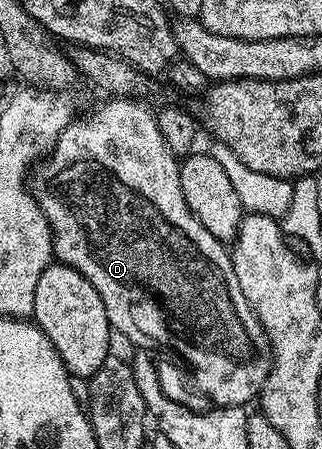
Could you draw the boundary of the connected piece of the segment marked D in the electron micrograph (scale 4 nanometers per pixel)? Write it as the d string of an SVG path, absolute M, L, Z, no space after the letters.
M112 96L104 100L108 102L94 107L85 118L73 117L72 123L61 132L46 157L35 163L30 174L30 189L33 198L40 206L40 211L44 213L52 229L52 252L55 261L74 268L79 274L86 276L86 280L90 280L90 284L94 284L94 292L98 292L98 296L102 296L102 304L106 308L109 327L119 337L121 334L122 337L129 338L136 345L136 348L143 348L148 352L169 350L169 355L175 356L187 367L195 389L209 403L215 404L217 407L247 407L248 401L251 398L253 401L264 389L266 380L272 371L274 359L272 346L268 343L268 333L264 331L264 325L258 320L258 316L252 310L246 296L242 296L238 276L234 276L234 264L229 247L214 236L210 236L210 232L206 232L203 224L190 212L190 208L186 204L186 196L182 196L180 162L177 155L171 154L166 148L166 144L162 140L162 132L158 132L153 107L148 107L146 103L139 102L138 99L139 97L136 96Z

